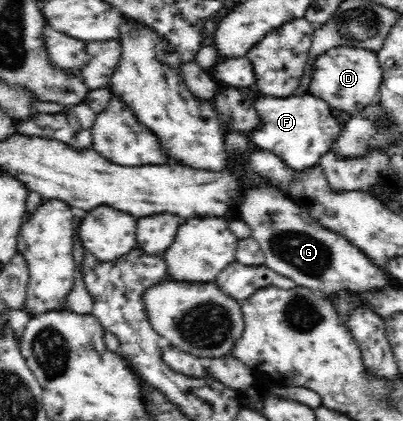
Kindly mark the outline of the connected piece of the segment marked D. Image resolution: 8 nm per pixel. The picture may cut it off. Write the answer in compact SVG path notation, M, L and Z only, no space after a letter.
M340 46L321 54L314 64L314 78L309 94L325 100L332 109L343 110L350 115L359 115L366 106L379 100L384 71L377 54L362 46Z

